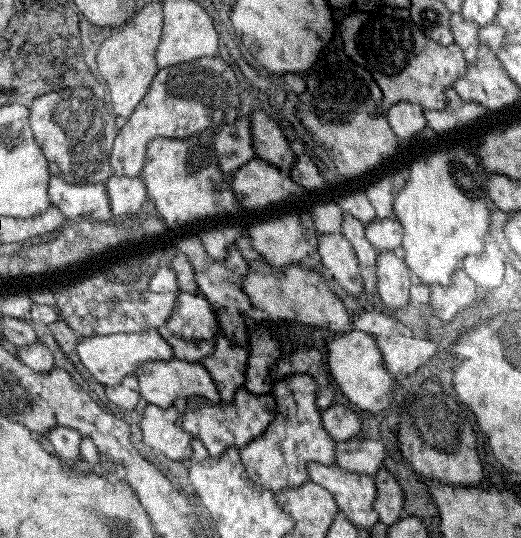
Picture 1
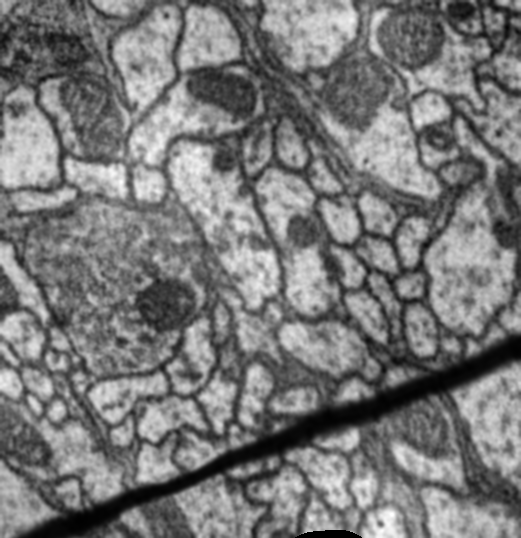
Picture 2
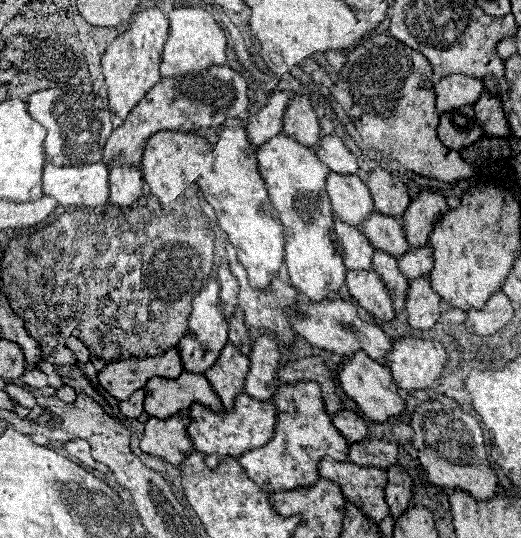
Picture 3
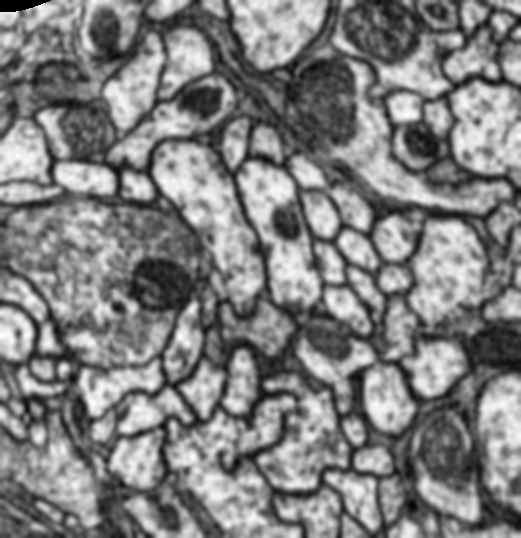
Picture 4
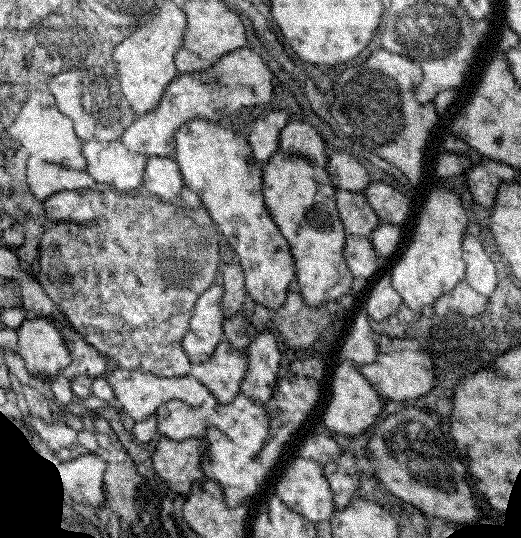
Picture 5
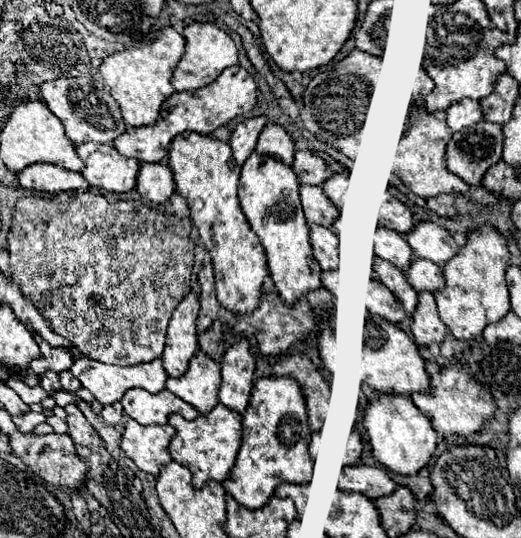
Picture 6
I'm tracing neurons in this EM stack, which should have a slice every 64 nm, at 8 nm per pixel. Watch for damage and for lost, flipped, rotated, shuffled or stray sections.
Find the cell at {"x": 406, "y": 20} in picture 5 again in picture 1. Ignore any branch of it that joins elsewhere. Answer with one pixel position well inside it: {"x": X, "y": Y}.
{"x": 404, "y": 64}

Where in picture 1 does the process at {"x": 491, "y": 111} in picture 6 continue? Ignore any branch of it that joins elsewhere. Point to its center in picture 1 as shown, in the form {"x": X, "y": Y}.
{"x": 447, "y": 210}

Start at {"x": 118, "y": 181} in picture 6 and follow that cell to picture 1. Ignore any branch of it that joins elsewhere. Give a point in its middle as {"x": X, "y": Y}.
{"x": 75, "y": 202}

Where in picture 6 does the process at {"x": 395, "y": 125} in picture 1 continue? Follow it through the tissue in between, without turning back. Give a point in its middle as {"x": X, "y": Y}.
{"x": 464, "y": 114}

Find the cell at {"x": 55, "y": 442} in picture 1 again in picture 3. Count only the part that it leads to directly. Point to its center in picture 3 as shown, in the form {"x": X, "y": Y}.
{"x": 79, "y": 448}

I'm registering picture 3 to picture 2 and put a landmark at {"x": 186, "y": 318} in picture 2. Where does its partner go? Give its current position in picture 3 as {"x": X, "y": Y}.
{"x": 191, "y": 288}

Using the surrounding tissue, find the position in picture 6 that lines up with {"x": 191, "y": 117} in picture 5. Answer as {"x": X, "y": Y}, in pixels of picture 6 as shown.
{"x": 183, "y": 127}

